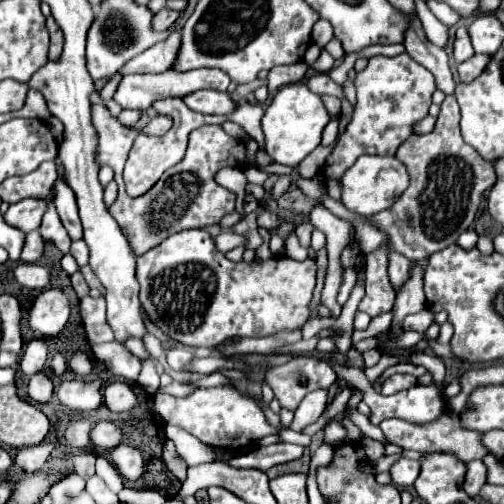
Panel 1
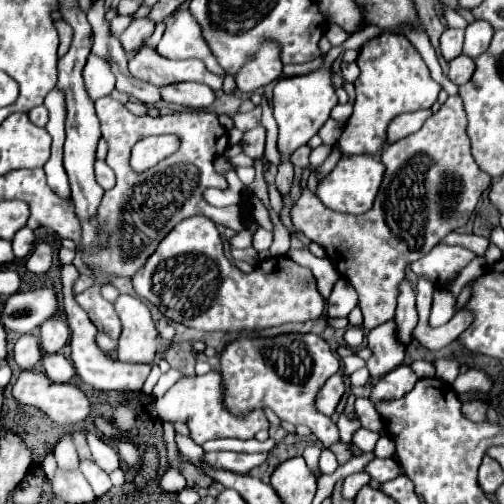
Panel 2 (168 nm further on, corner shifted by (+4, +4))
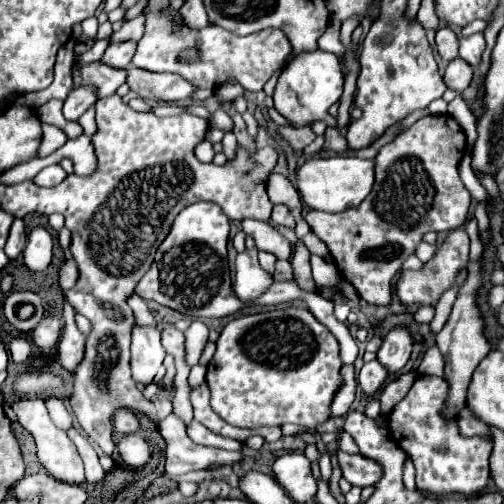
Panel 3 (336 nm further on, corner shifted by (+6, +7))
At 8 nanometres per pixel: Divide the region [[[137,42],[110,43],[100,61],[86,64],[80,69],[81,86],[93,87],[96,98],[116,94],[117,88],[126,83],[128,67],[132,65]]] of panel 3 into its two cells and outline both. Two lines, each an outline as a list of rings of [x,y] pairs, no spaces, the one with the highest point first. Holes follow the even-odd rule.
[[[126,41],[125,43],[110,43],[100,59],[105,65],[120,70],[128,69],[132,65],[137,42]]]
[[[95,61],[83,66],[80,73],[81,86],[93,87],[96,98],[100,99],[116,94],[117,88],[126,83],[128,69],[111,68],[100,61]]]

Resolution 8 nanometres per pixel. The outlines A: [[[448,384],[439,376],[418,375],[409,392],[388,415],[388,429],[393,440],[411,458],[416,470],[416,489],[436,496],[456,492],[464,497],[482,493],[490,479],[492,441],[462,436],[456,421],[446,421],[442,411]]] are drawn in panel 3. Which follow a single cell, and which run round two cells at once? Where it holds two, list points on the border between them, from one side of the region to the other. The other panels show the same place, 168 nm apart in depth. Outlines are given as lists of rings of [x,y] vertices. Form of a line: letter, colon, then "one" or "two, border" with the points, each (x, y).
A: one

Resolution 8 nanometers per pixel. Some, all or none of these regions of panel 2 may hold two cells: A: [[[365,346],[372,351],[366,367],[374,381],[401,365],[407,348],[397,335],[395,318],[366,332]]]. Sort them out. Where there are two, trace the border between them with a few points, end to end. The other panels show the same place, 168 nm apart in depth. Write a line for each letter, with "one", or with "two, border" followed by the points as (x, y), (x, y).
A: one

